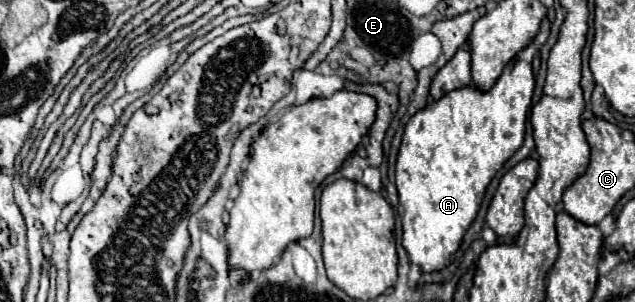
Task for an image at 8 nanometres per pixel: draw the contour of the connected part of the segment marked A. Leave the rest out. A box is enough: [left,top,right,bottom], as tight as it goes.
[395,19,549,271]

